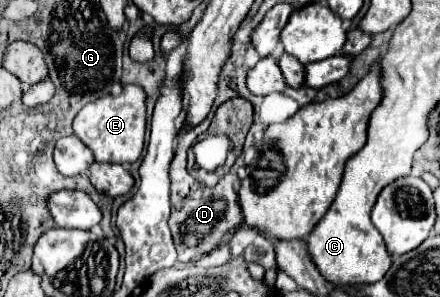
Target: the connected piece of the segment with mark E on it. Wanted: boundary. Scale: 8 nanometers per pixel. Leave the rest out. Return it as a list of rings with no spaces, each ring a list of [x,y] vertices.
[[[126,85],[118,97],[100,97],[74,117],[74,135],[92,149],[96,161],[102,163],[134,163],[140,159],[146,137],[146,93],[138,85]]]

